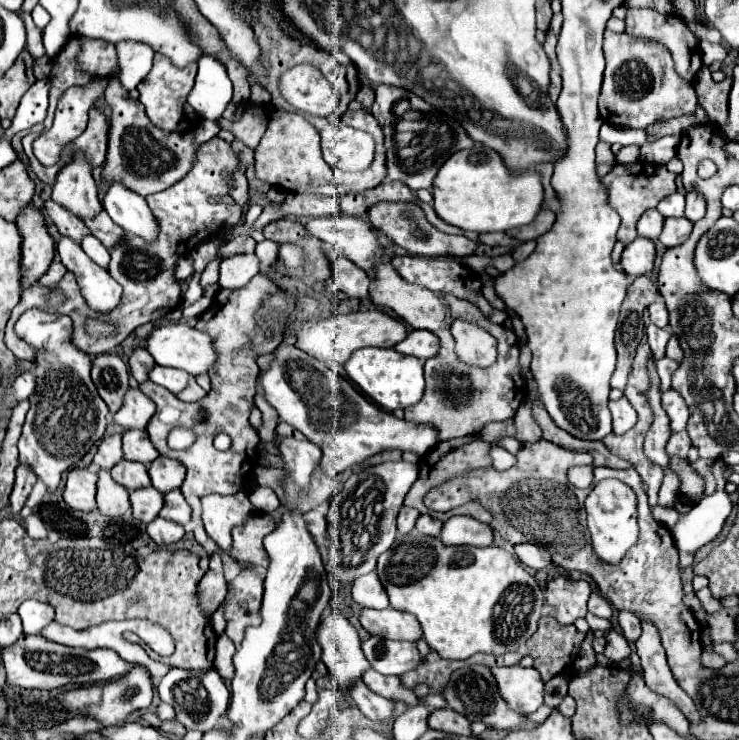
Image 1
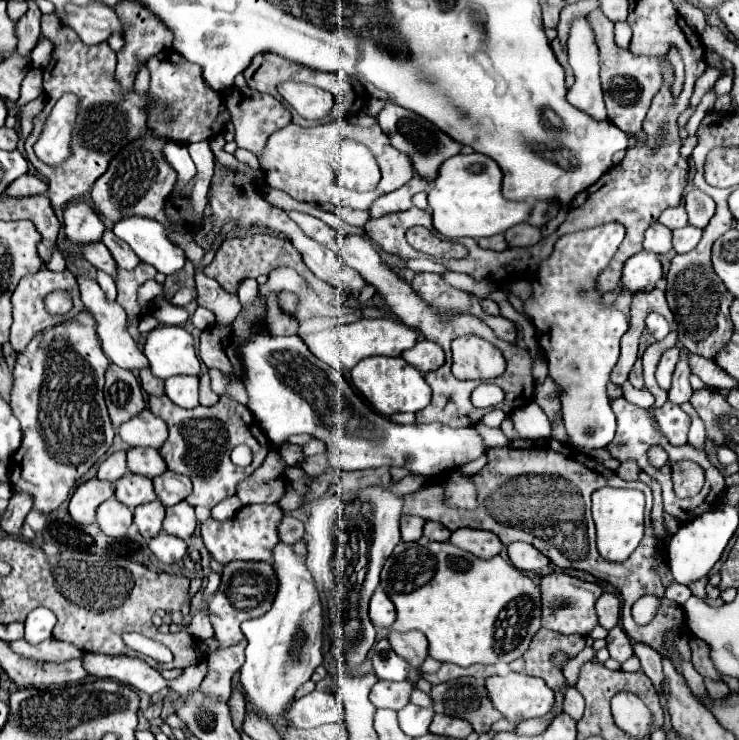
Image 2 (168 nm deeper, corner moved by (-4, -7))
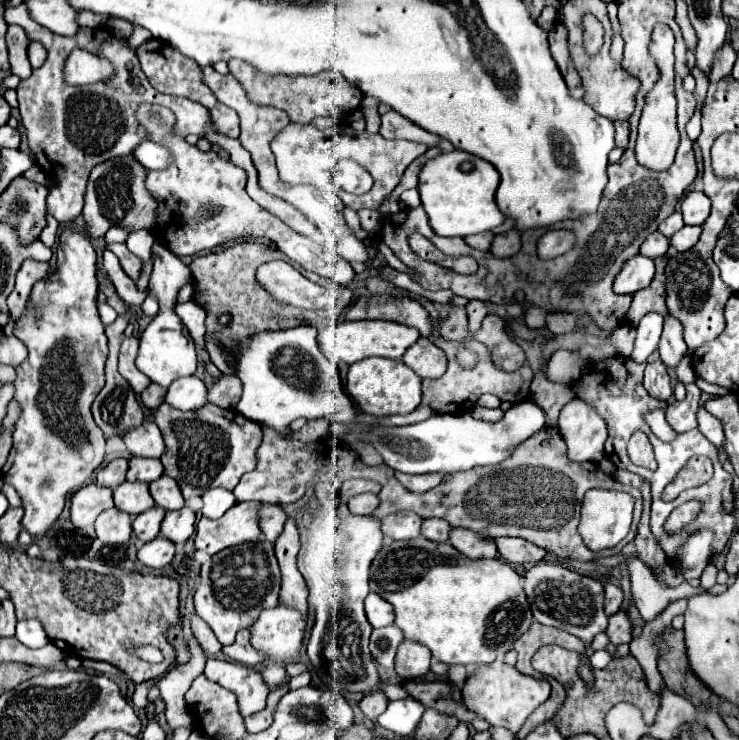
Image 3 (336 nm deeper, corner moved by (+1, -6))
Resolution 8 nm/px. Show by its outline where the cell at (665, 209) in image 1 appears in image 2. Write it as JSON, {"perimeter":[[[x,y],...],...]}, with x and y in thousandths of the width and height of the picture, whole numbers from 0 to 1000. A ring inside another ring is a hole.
{"perimeter":[[[926,276],[912,278],[912,281],[901,281],[901,284],[893,289],[890,297],[893,297],[893,303],[904,305],[907,311],[931,305],[931,292],[928,292],[928,284],[926,284]]]}

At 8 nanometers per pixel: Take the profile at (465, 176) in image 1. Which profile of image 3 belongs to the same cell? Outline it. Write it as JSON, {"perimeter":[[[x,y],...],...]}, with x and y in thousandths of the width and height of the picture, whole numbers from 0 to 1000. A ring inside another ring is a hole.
{"perimeter":[[[610,204],[575,220],[567,236],[570,274],[581,291],[581,301],[591,318],[629,320],[640,315],[667,312],[683,299],[683,291],[670,274],[670,258],[675,250],[673,228],[637,207]]]}

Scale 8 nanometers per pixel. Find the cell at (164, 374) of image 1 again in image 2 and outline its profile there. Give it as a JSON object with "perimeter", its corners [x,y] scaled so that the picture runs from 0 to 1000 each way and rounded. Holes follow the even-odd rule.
{"perimeter":[[[233,508],[225,514],[222,530],[235,546],[263,551],[268,549],[268,508]]]}

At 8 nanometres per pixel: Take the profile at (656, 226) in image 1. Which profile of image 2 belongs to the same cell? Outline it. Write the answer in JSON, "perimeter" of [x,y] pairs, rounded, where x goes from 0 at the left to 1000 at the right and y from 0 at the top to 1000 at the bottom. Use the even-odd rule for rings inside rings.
{"perimeter":[[[885,300],[877,311],[874,311],[874,322],[871,322],[871,335],[882,338],[888,343],[901,343],[909,335],[909,314],[896,305],[893,300]]]}

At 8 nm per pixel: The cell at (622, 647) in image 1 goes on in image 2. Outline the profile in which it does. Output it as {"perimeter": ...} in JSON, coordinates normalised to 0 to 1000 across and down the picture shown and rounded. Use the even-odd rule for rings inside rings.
{"perimeter":[[[831,846],[825,854],[823,854],[823,881],[831,892],[836,892],[839,897],[847,895],[858,881],[855,881],[855,868],[853,862],[847,859],[847,854],[839,849],[839,846]]]}

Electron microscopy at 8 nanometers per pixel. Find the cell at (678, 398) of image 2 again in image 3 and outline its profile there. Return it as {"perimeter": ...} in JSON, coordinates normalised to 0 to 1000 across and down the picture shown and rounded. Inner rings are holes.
{"perimeter":[[[905,423],[897,431],[900,431],[900,442],[892,461],[892,480],[900,493],[913,496],[930,474],[930,466],[924,461],[924,442],[922,442],[922,434],[911,431],[911,426]]]}

